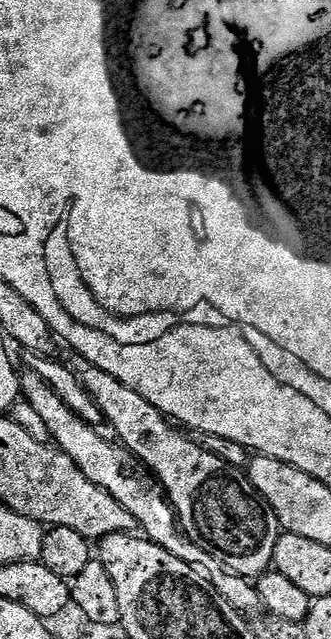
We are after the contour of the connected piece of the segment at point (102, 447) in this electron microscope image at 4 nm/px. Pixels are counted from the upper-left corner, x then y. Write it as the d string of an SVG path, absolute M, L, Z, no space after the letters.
M28 371L21 376L20 392L23 400L28 401L30 407L34 407L37 415L46 422L46 431L51 444L66 455L70 455L70 459L74 459L78 471L82 471L82 475L86 475L86 479L90 479L90 483L94 483L98 487L102 487L102 491L114 495L114 499L118 499L118 503L122 503L122 507L126 507L126 511L130 511L130 515L135 519L139 532L143 536L147 537L149 541L153 541L158 547L170 551L170 555L178 555L178 559L182 559L182 563L186 563L186 567L190 567L190 571L202 575L202 579L206 579L206 583L210 583L210 587L214 587L214 591L218 591L218 595L222 595L222 599L226 599L226 603L230 603L230 607L234 607L245 615L256 615L261 612L262 606L255 584L249 578L230 571L230 567L218 563L218 559L214 559L214 555L202 551L202 547L198 547L189 537L184 536L175 514L172 512L172 506L168 503L168 496L164 494L163 487L129 449L125 449L111 436L103 437L100 434L101 430L90 424L89 421L78 419L78 415L74 415L74 411L70 411L70 407L66 407L66 403L62 403L62 399L58 399L58 395L54 395L50 386L42 379L38 379L36 373Z

